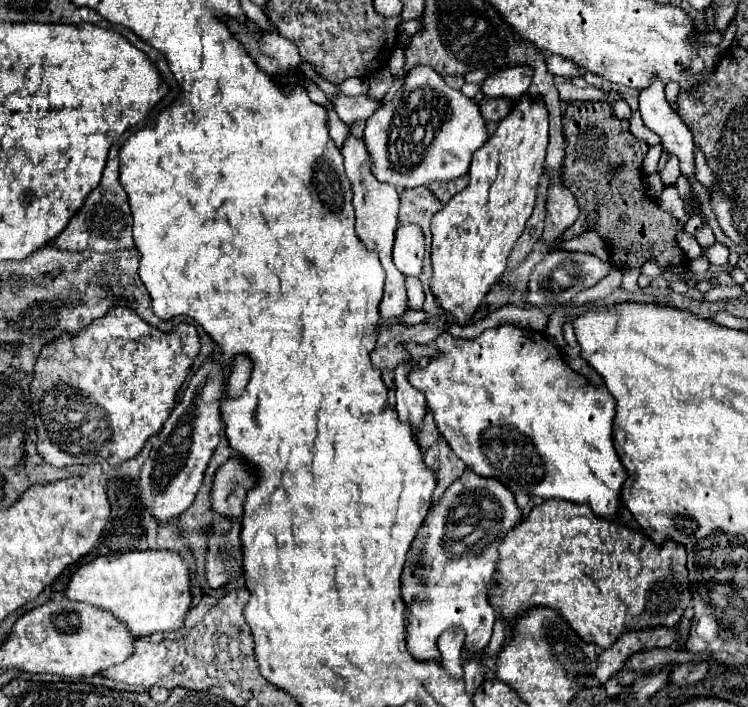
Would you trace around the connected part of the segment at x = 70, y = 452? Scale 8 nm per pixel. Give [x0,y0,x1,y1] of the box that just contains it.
[30,308,200,468]

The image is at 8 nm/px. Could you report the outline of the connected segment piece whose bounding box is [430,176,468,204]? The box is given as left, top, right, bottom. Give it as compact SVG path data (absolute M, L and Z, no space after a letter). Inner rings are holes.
M460 176L460 180L448 180L448 182L432 182L430 190L434 192L434 196L440 202L448 202L454 194L458 194L460 190L464 190L468 186L468 176Z

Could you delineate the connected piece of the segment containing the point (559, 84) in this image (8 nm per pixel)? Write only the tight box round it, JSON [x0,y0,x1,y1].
[554,76,620,106]

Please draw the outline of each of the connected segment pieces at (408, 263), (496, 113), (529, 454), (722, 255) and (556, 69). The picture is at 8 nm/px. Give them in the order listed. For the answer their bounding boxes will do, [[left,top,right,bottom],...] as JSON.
[[394,224,426,276],[478,98,512,122],[404,324,628,518],[706,244,730,264],[546,56,580,76]]

